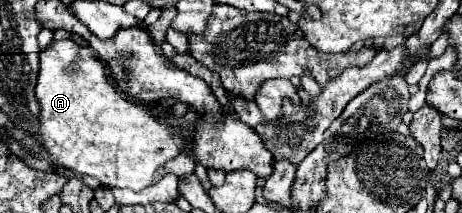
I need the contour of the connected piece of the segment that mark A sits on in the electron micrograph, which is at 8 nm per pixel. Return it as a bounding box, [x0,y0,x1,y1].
[32,41,184,191]

